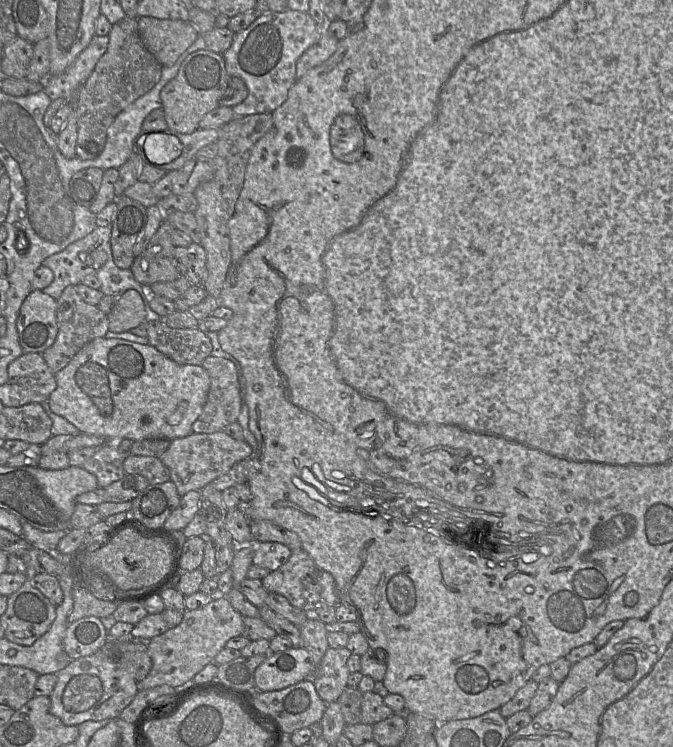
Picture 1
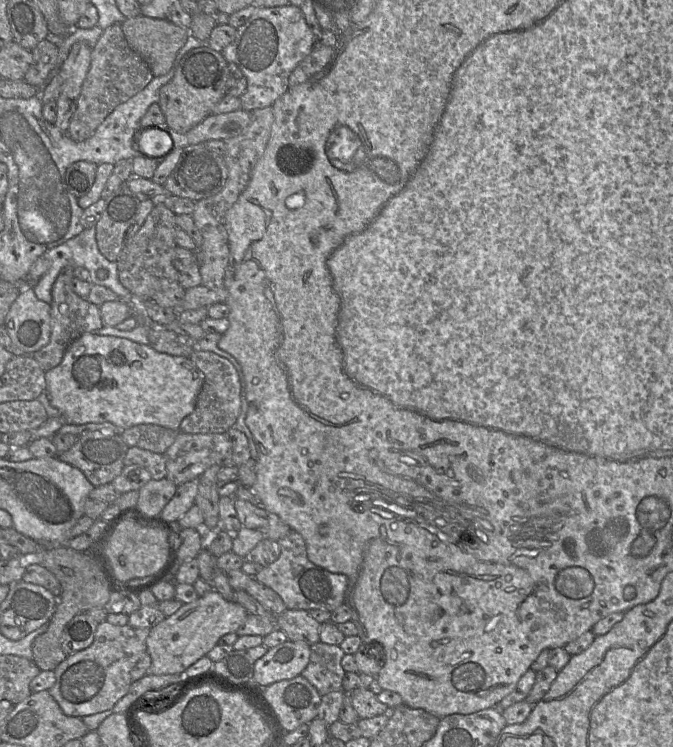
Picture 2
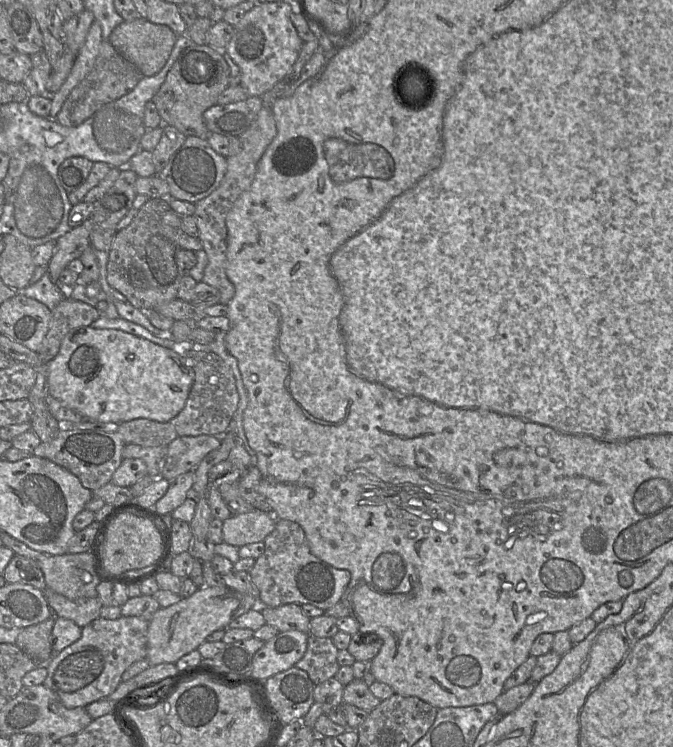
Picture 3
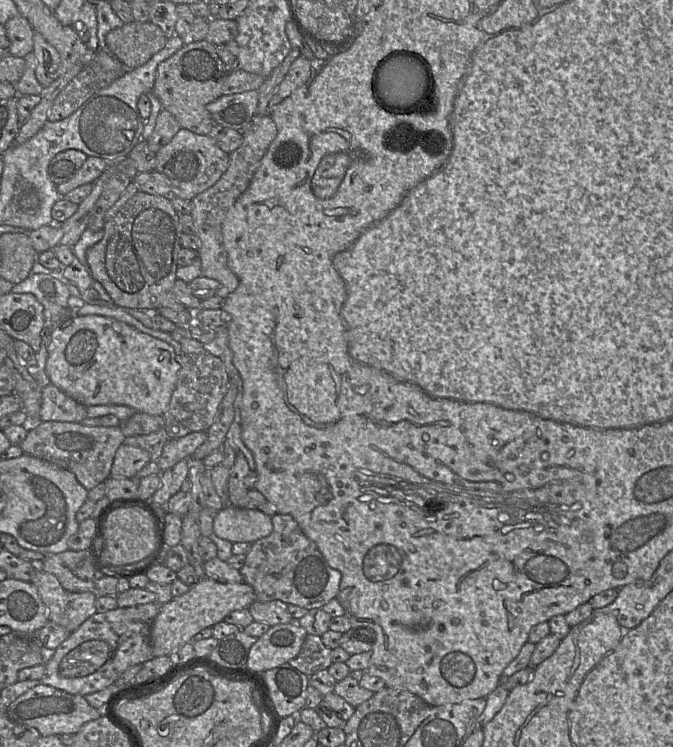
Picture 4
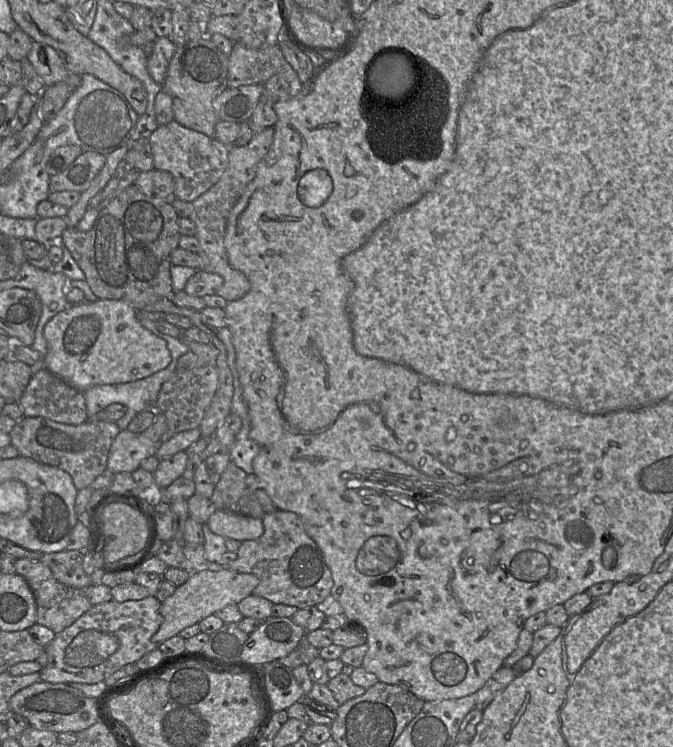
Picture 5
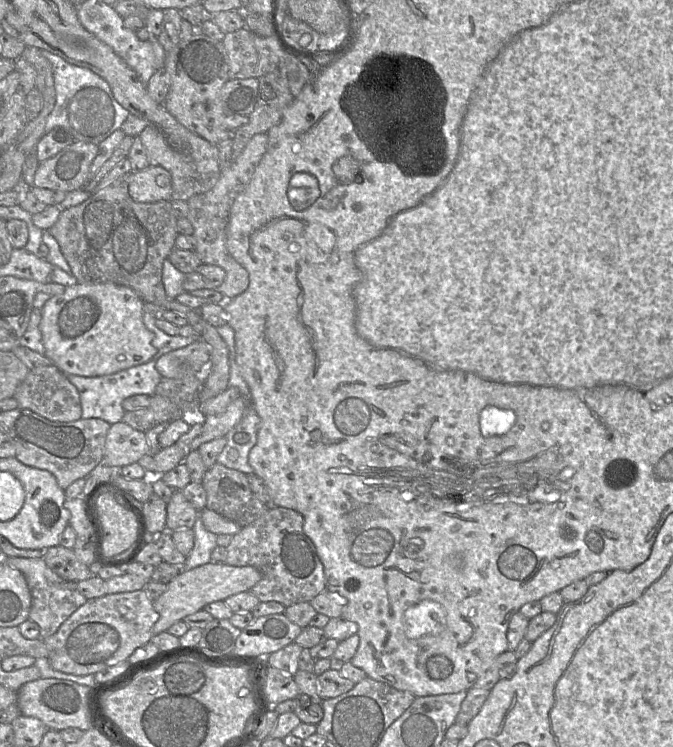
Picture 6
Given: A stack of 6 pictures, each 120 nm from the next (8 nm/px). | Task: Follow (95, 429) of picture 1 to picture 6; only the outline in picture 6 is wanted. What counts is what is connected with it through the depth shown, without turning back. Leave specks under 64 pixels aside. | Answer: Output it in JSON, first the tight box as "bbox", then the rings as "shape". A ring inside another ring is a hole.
{"bbox":[40,283,157,377],"shape":[[[77,283],[73,286],[66,287],[62,294],[51,296],[46,301],[42,309],[40,331],[42,334],[44,355],[47,356],[51,360],[52,364],[61,370],[65,375],[78,375],[85,377],[114,374],[119,371],[149,362],[157,354],[157,349],[152,344],[154,333],[150,331],[143,322],[143,304],[143,300],[136,294],[135,291],[128,287],[116,285],[113,283]]]}

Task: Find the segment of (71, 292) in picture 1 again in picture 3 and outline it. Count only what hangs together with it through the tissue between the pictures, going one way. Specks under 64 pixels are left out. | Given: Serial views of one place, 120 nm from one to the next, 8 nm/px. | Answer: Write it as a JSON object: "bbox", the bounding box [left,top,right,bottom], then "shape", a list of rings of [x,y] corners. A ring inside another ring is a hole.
{"bbox":[38,217,101,365],"shape":[[[91,217],[81,225],[71,228],[66,234],[57,239],[56,248],[48,264],[51,279],[58,284],[61,272],[68,264],[80,258],[83,251],[90,246],[90,232],[92,230]],[[64,298],[53,310],[50,328],[38,352],[40,364],[47,365],[58,354],[64,337],[73,330],[91,326],[101,316],[97,308]]]}

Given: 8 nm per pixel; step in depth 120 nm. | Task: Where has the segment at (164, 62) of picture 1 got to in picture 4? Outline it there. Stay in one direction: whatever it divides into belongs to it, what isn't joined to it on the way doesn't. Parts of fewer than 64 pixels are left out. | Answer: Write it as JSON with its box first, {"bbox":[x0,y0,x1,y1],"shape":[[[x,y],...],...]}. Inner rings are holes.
{"bbox":[106,21,168,69],"shape":[[[151,21],[124,23],[106,35],[110,52],[128,69],[136,69],[148,62],[165,46],[168,38]]]}

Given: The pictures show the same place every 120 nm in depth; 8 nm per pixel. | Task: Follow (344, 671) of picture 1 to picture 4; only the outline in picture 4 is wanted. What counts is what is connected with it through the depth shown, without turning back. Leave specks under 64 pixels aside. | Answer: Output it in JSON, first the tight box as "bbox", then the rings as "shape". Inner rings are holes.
{"bbox":[288,634,333,677],"shape":[[[307,634],[299,654],[288,663],[310,677],[320,670],[328,669],[333,663],[331,649],[324,645],[319,635]]]}

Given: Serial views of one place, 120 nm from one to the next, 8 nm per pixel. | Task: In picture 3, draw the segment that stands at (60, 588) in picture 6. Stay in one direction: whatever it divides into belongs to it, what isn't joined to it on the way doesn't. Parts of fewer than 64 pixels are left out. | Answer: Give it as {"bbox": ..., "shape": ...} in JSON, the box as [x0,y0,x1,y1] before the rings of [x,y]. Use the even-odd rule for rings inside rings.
{"bbox":[43,588,103,628],"shape":[[[48,588],[43,592],[56,618],[71,620],[83,628],[100,617],[103,605],[97,597],[70,600]]]}

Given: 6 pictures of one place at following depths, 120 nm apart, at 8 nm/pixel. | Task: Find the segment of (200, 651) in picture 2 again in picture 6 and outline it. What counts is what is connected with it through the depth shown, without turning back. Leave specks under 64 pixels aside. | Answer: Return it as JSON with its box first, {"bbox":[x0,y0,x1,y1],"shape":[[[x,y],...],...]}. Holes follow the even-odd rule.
{"bbox":[153,562,261,635],"shape":[[[224,562],[207,564],[182,570],[167,584],[166,591],[154,602],[159,619],[153,626],[153,635],[167,631],[173,624],[196,613],[212,602],[224,601],[241,592],[250,591],[261,580],[261,573],[253,566],[231,566]]]}

